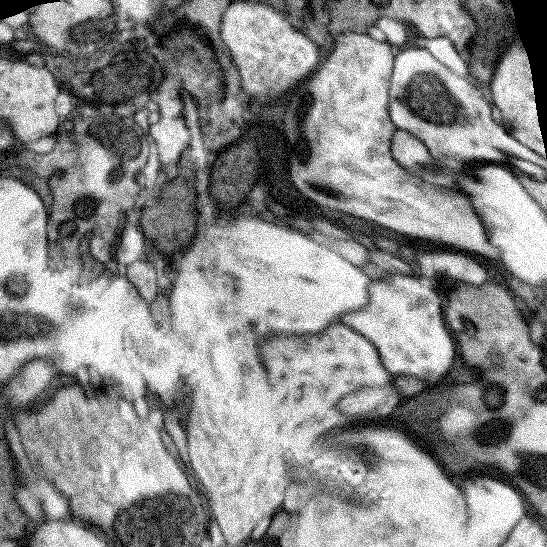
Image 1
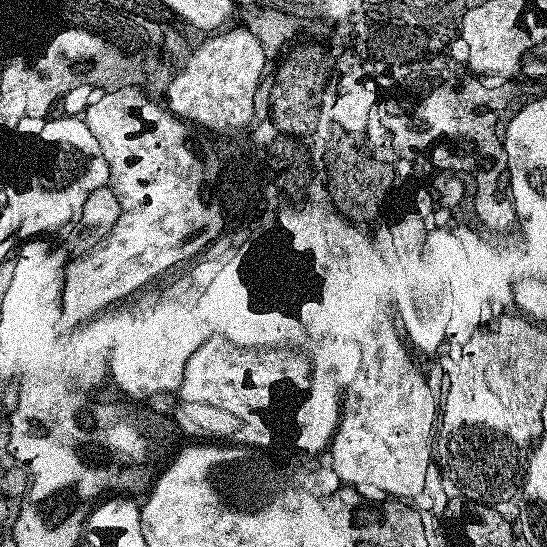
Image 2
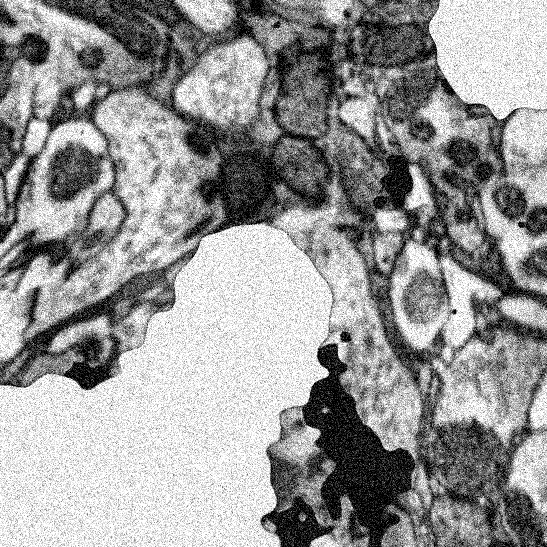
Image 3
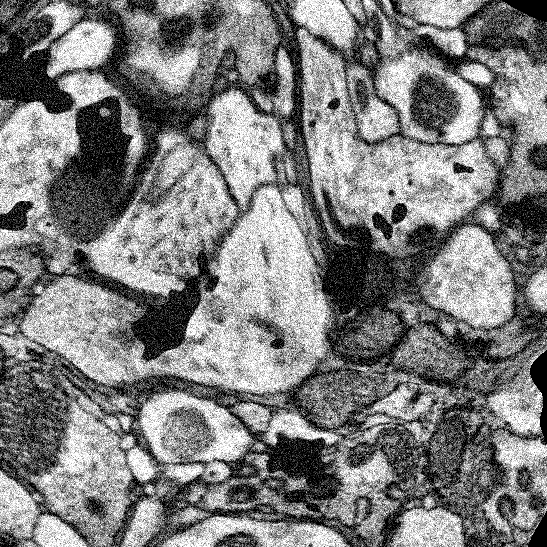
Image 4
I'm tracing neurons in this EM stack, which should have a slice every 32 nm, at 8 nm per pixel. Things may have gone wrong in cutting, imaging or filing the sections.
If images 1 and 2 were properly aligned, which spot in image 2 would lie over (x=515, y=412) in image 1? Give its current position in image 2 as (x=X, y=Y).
(x=71, y=439)

